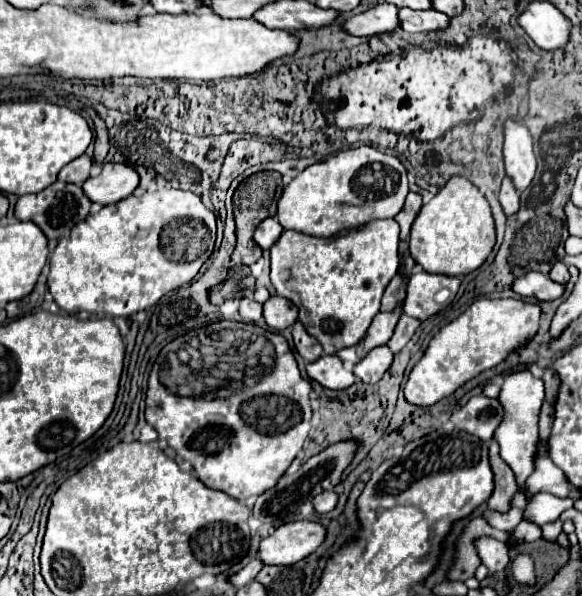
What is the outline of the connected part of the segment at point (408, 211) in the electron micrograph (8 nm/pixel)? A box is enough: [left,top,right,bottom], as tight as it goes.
[394,193,422,239]

